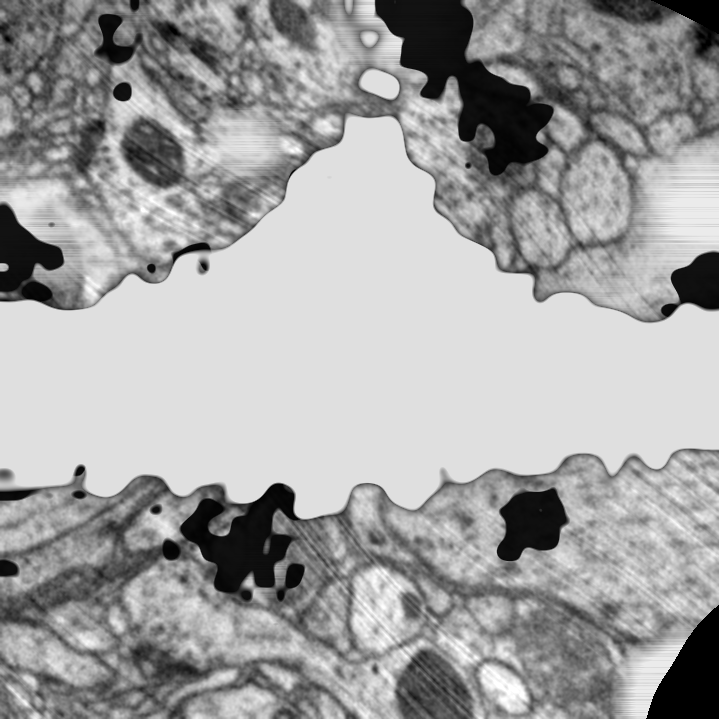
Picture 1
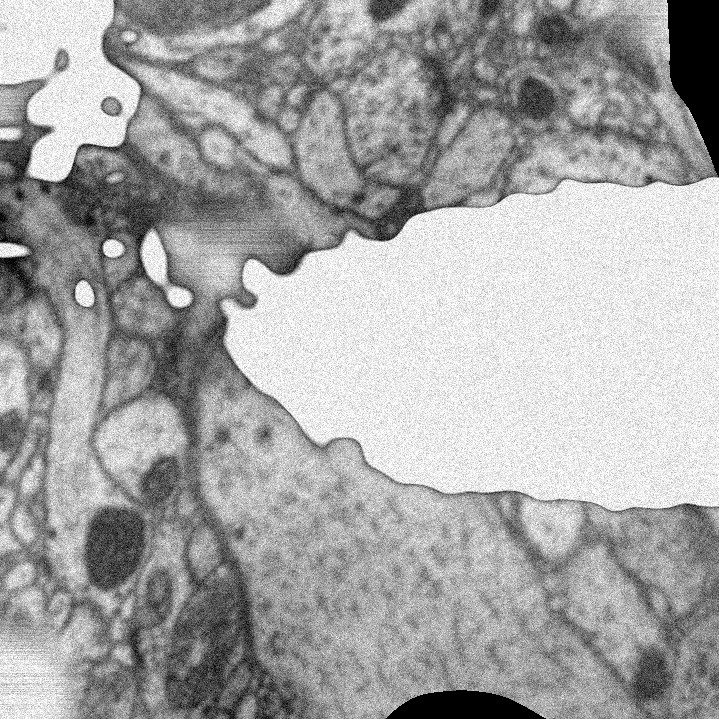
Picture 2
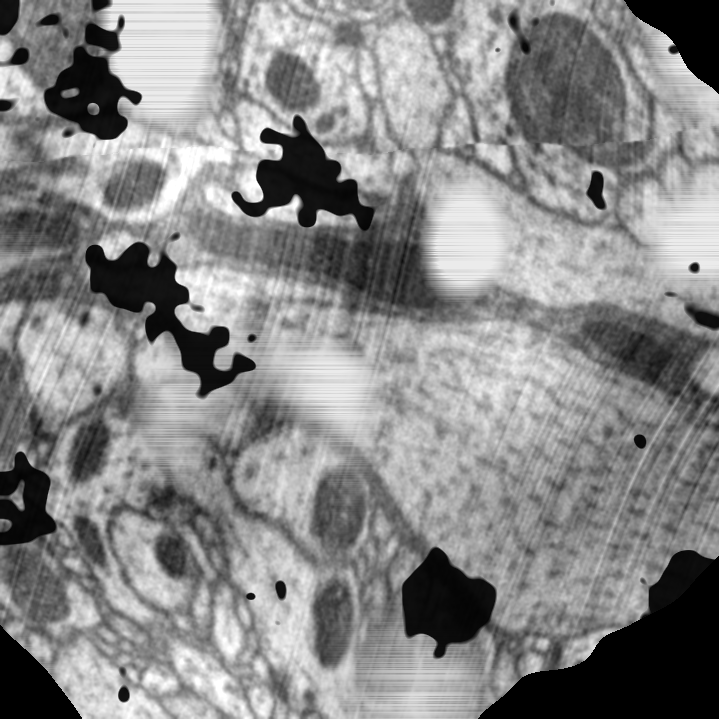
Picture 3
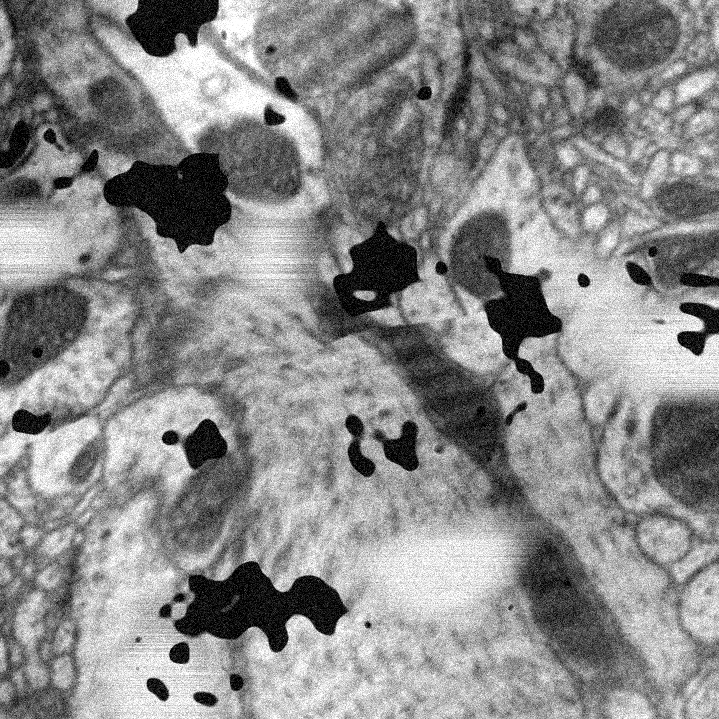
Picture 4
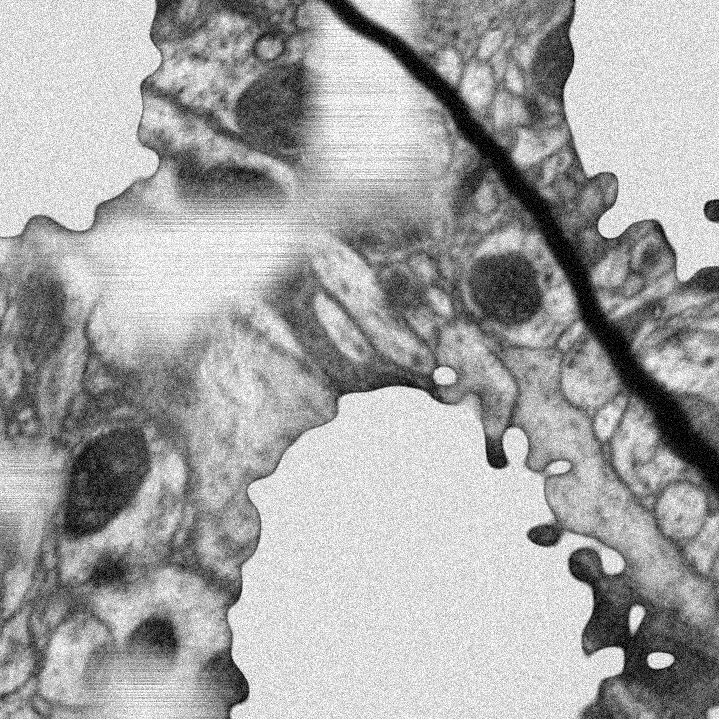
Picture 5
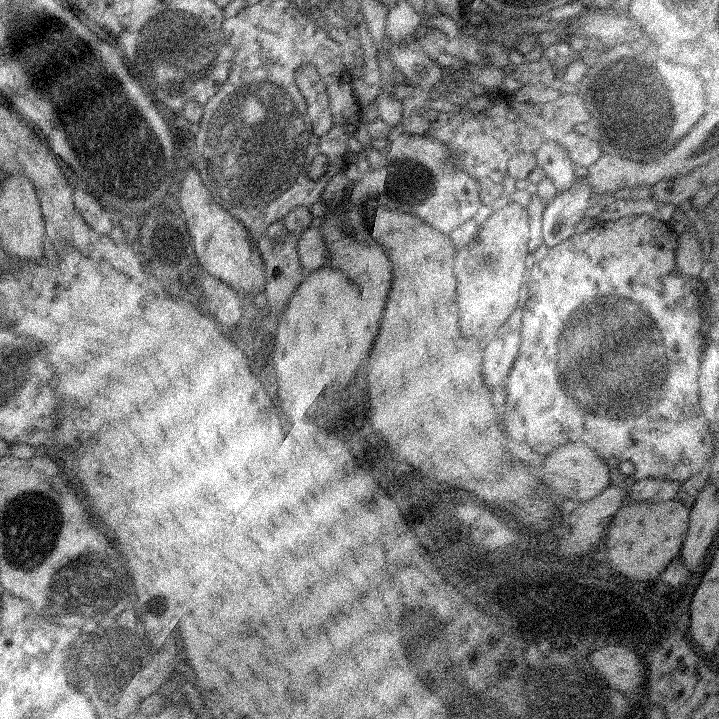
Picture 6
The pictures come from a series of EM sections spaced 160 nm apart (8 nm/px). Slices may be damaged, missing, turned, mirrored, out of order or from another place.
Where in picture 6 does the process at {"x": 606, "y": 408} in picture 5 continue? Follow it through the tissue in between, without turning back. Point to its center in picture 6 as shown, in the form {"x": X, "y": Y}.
{"x": 497, "y": 361}

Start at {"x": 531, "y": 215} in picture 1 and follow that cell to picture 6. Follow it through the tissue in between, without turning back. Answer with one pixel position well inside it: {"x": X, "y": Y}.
{"x": 577, "y": 473}

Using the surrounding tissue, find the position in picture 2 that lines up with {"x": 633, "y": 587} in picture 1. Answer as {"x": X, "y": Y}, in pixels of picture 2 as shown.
{"x": 297, "y": 624}

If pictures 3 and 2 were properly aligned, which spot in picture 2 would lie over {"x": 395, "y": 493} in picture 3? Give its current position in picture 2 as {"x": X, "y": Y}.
{"x": 200, "y": 506}

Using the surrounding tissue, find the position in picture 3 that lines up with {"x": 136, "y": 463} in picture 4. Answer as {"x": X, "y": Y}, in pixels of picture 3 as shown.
{"x": 238, "y": 552}

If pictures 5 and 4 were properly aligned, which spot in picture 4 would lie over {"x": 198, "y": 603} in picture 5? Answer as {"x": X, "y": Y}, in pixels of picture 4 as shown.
{"x": 176, "y": 425}

